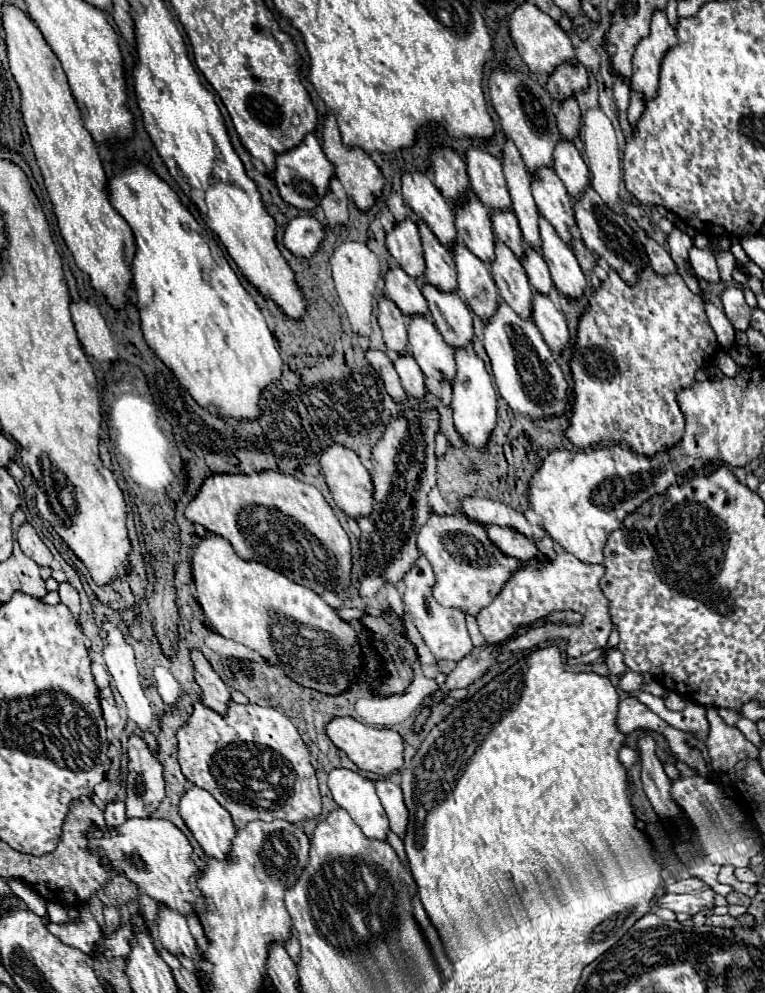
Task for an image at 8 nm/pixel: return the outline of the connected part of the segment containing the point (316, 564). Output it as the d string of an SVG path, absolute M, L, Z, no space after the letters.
M274 470L210 474L184 516L226 538L244 560L256 560L316 594L340 592L350 584L352 546L344 528L324 496L294 476Z

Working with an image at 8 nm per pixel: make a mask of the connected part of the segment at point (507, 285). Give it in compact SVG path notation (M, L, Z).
M496 240L492 278L498 286L498 294L502 296L502 300L506 300L522 318L530 318L532 286L528 282L520 258L500 240Z

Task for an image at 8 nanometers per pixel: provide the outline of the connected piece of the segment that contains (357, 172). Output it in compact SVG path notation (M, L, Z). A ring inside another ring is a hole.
M326 114L324 118L324 128L322 128L322 150L326 154L326 158L332 162L332 166L336 168L336 178L342 182L344 190L348 196L352 196L354 204L360 208L360 210L368 210L374 206L376 198L382 194L382 186L384 186L384 178L382 178L382 172L378 170L378 166L370 160L370 156L362 150L362 148L348 148L342 144L340 140L340 130L338 130L338 124L336 124L336 118L334 114Z

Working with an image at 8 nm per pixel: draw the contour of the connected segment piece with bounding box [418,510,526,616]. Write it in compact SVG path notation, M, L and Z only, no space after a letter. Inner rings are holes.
M430 510L430 518L418 534L418 550L436 572L436 602L470 616L476 616L482 608L492 604L510 574L516 568L526 566L522 560L504 556L488 540L482 524L460 514L438 514L434 510Z

